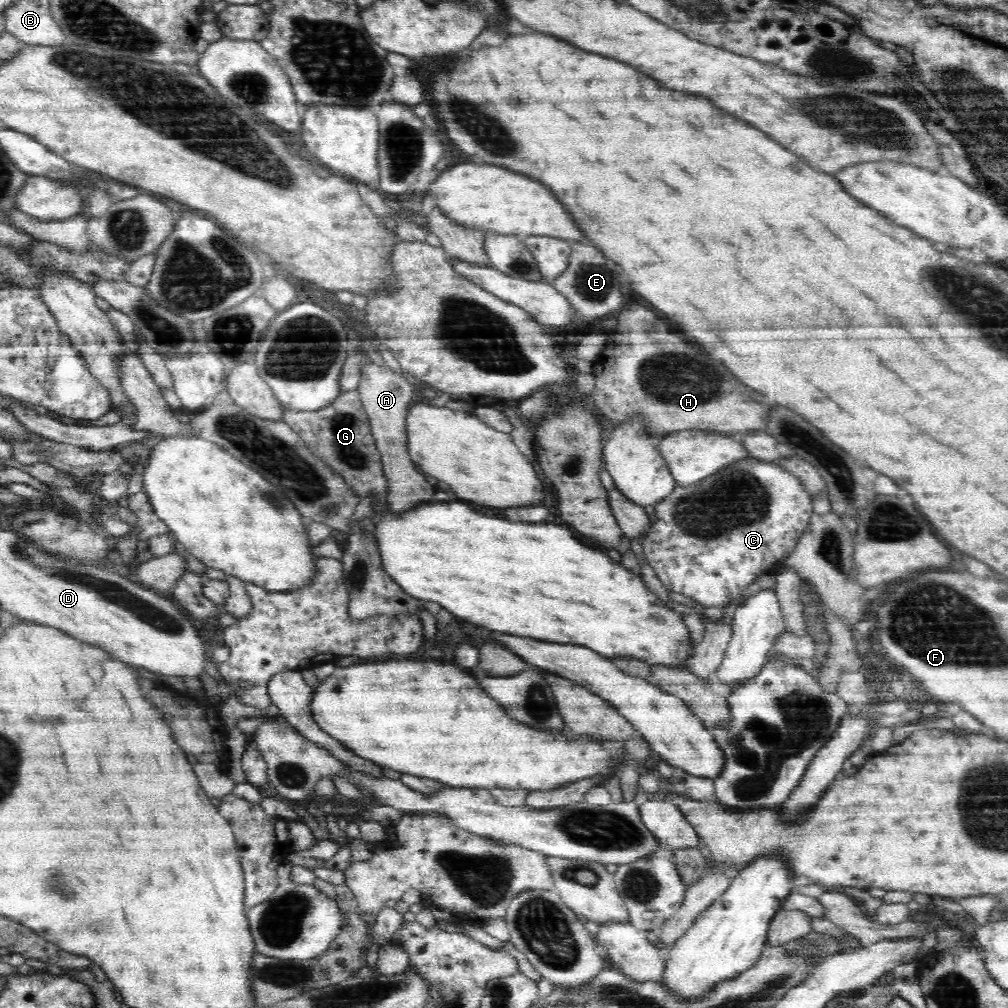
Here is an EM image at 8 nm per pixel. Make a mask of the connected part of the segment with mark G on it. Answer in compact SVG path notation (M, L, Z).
M358 389L342 392L329 406L320 410L286 409L284 423L298 434L312 455L343 479L358 500L370 498L372 510L375 512L387 510L387 481L372 435L370 418L364 409Z

